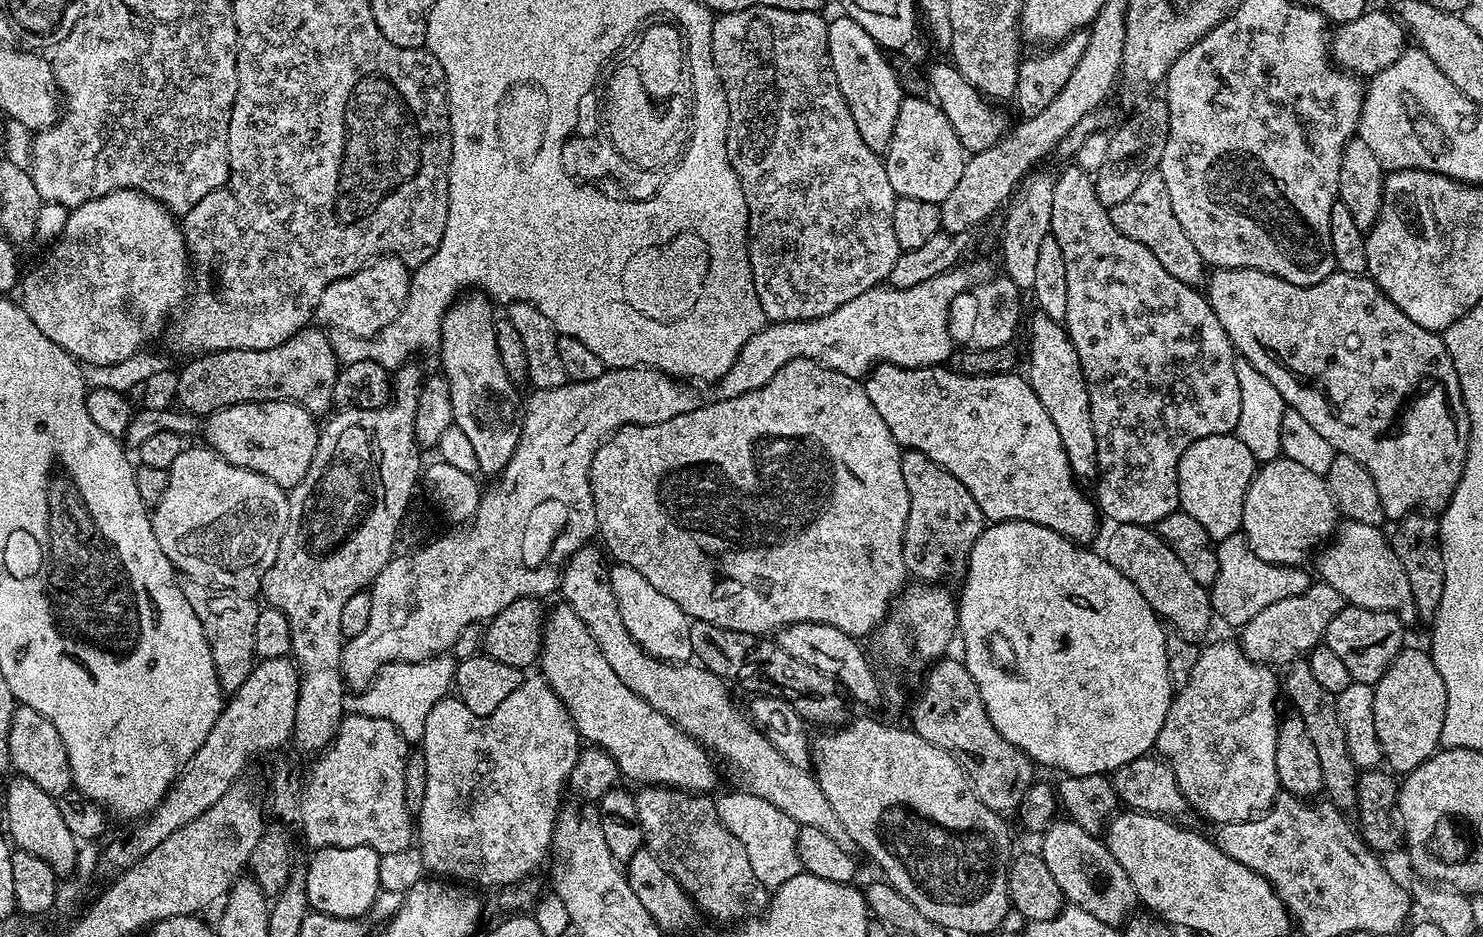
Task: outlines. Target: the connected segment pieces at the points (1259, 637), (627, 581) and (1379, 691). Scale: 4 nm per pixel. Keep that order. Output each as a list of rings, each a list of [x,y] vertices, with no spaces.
[[[1313,582],[1302,594],[1282,598],[1282,602],[1274,602],[1274,606],[1266,606],[1266,610],[1250,618],[1250,622],[1239,629],[1239,643],[1253,660],[1259,660],[1261,664],[1287,666],[1323,641],[1326,626],[1330,626],[1334,614],[1338,614],[1345,604],[1334,586]]]
[[[613,563],[609,567],[610,586],[614,586],[614,598],[618,598],[618,614],[622,614],[622,622],[626,630],[630,630],[630,638],[642,646],[644,652],[650,653],[658,660],[669,662],[688,662],[693,659],[692,647],[690,646],[690,630],[688,625],[690,618],[673,602],[661,594],[638,570],[634,570],[625,564]]]
[[[1405,647],[1385,668],[1372,693],[1374,730],[1378,730],[1384,764],[1396,774],[1412,772],[1441,747],[1440,735],[1448,699],[1446,682],[1442,682],[1438,666],[1434,666],[1431,655],[1425,649],[1423,652],[1420,648]]]

